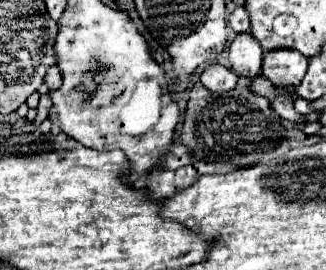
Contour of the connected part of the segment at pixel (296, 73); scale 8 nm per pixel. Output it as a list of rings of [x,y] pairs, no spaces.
[[[273,50],[263,56],[263,76],[273,82],[273,86],[293,86],[301,84],[309,60],[295,50]]]

